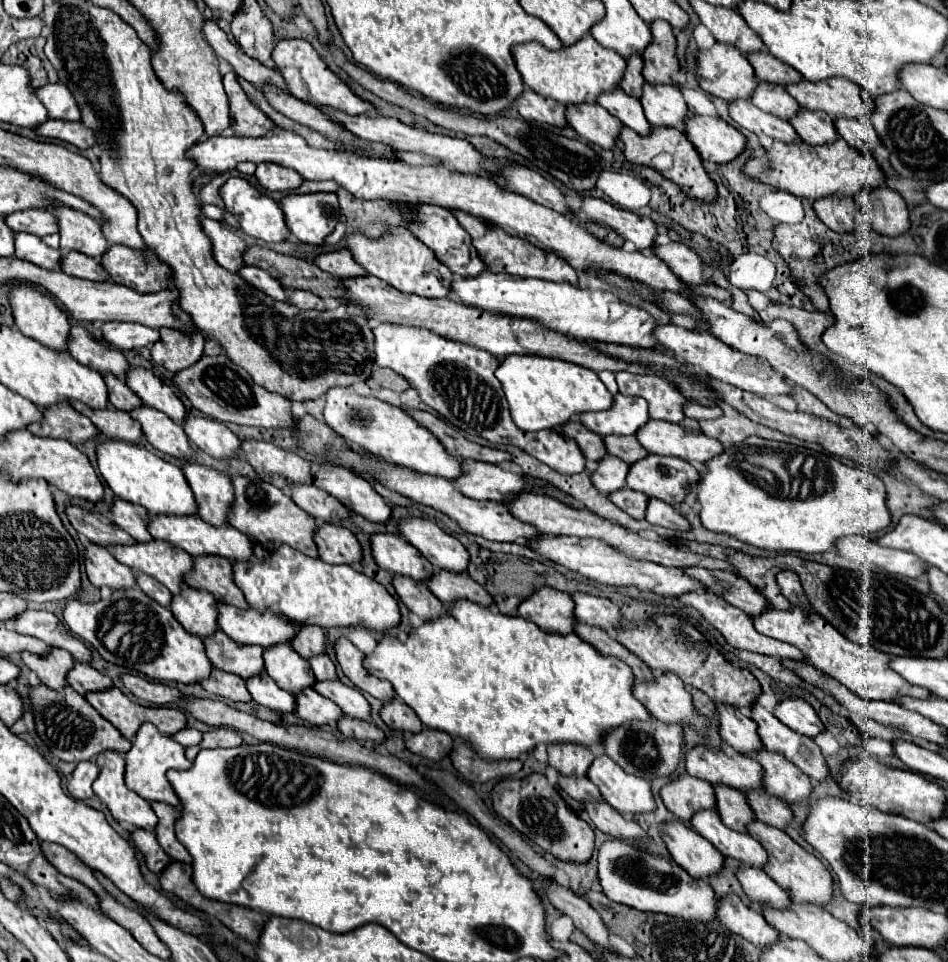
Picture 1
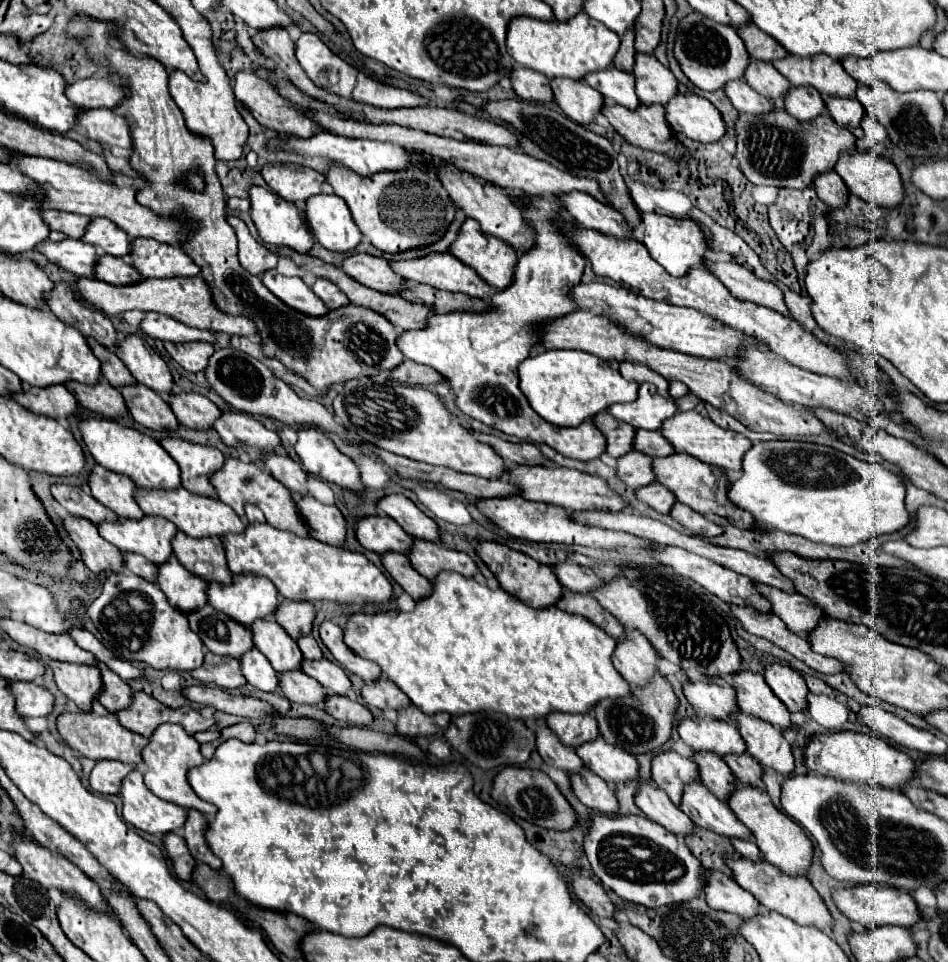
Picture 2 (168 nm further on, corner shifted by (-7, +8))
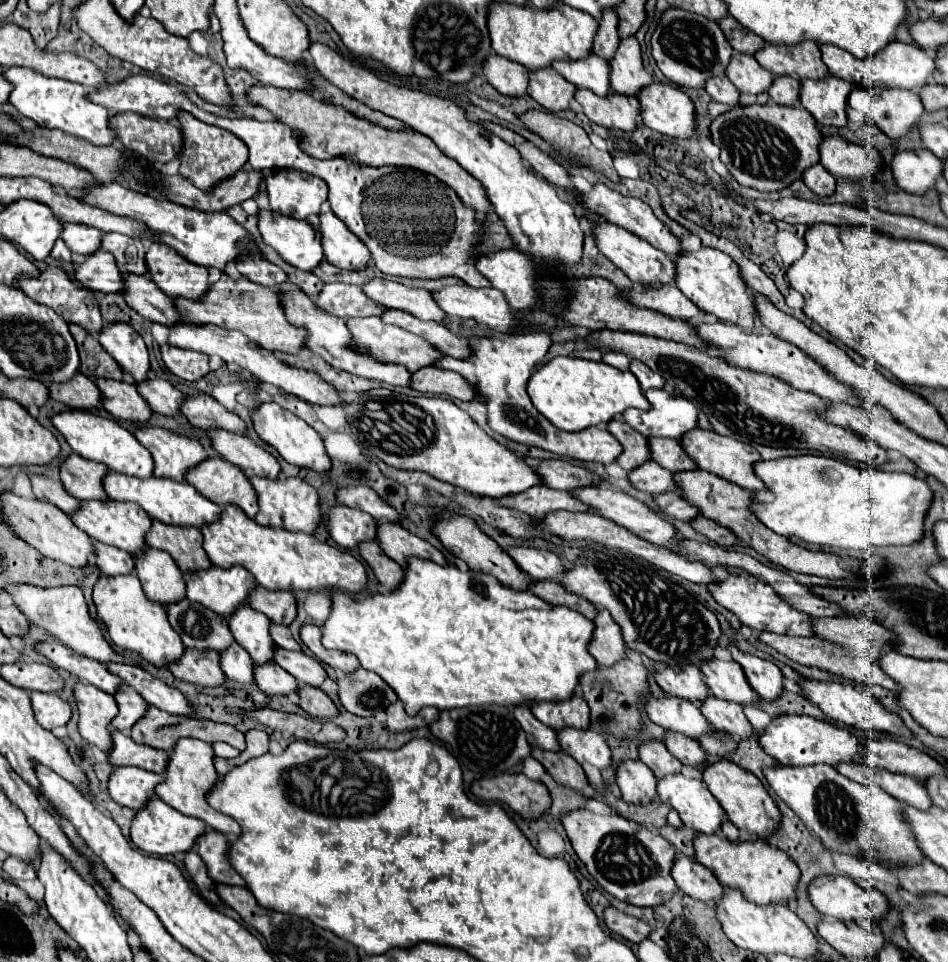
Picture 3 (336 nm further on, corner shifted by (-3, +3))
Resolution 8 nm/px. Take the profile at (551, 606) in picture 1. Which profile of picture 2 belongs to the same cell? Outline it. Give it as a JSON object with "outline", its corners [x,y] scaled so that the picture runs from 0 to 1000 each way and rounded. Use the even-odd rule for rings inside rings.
{"outline":[[[504,561],[504,565],[500,568],[500,574],[519,593],[525,607],[540,620],[549,622],[551,626],[563,632],[576,632],[576,630],[582,630],[593,620],[591,605],[586,603],[586,597],[582,595],[582,590],[574,586],[565,586],[565,582],[561,582],[559,578],[546,572],[540,572],[532,565],[525,565],[521,561]]]}

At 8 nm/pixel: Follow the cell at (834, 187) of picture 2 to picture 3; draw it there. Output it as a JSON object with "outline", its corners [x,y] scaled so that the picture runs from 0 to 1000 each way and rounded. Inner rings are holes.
{"outline":[[[865,169],[857,172],[857,174],[848,180],[846,188],[848,188],[850,194],[852,194],[859,203],[863,203],[863,205],[876,205],[876,203],[880,203],[880,199],[882,199],[882,186],[880,186]]]}

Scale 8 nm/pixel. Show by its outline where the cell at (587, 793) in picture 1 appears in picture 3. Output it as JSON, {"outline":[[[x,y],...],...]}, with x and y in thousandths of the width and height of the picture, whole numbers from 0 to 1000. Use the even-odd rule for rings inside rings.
{"outline":[[[549,733],[542,737],[542,745],[546,747],[546,752],[551,754],[551,758],[555,760],[555,766],[557,766],[557,772],[563,774],[563,777],[570,777],[574,781],[591,781],[591,772],[589,772],[589,764],[586,760],[582,760],[578,754],[570,752],[559,735],[555,733]]]}

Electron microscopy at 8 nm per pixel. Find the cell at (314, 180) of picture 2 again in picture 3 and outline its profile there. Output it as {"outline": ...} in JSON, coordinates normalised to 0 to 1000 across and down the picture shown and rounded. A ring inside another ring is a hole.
{"outline":[[[291,176],[281,184],[281,196],[285,205],[285,217],[310,228],[323,228],[325,223],[335,223],[338,213],[346,205],[346,194],[338,184],[323,182],[312,176]]]}

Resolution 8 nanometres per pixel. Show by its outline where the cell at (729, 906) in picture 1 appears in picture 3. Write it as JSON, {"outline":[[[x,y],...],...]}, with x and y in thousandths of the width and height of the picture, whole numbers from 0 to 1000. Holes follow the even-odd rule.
{"outline":[[[715,889],[709,901],[709,912],[715,918],[715,924],[734,937],[755,939],[759,932],[764,932],[764,920],[747,901],[738,899],[734,893]]]}

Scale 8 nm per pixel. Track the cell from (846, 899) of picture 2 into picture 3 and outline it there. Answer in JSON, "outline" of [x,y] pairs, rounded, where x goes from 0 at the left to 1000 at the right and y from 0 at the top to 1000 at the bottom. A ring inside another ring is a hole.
{"outline":[[[873,910],[873,912],[863,912],[857,916],[857,920],[852,922],[852,930],[857,941],[873,953],[880,953],[884,957],[890,959],[903,959],[907,955],[918,955],[918,957],[930,957],[939,945],[939,937],[932,928],[928,926],[916,926],[907,920],[903,920],[899,914],[895,912],[886,912],[886,910]]]}

